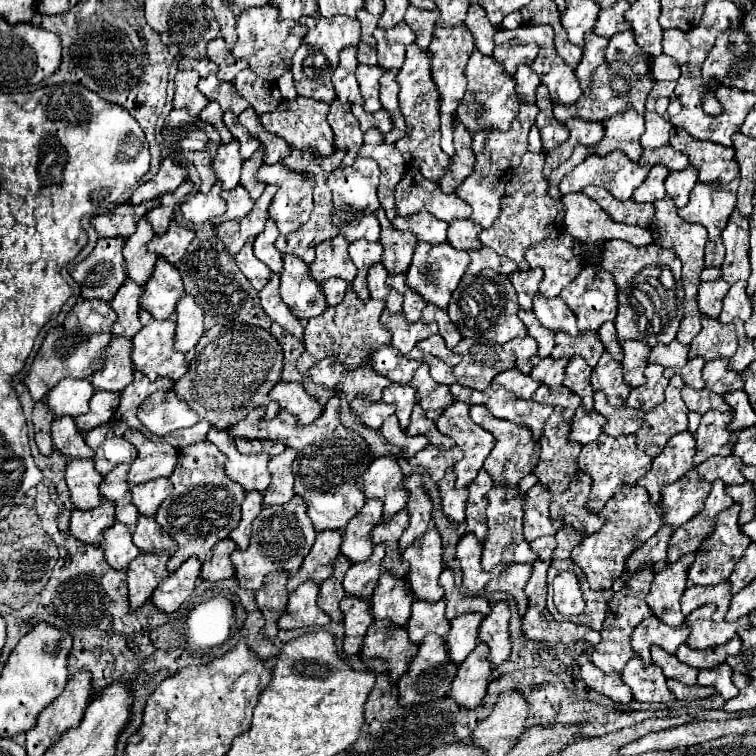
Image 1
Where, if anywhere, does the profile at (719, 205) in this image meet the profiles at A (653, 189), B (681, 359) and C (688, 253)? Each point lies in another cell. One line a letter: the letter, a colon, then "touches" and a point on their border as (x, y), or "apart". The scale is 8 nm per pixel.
A: apart
B: apart
C: touches (700, 225)

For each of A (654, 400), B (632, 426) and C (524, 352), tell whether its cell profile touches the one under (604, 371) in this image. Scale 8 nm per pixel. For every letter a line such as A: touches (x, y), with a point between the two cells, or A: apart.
A: touches (628, 396)
B: touches (607, 399)
C: apart

